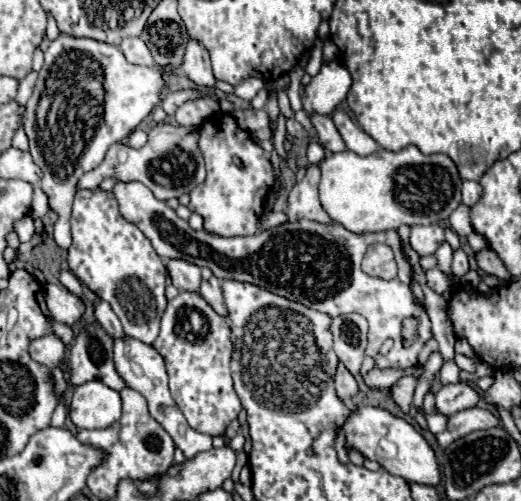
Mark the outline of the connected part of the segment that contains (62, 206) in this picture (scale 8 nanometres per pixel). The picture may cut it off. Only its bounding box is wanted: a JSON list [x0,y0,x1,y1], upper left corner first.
[26,34,166,250]

